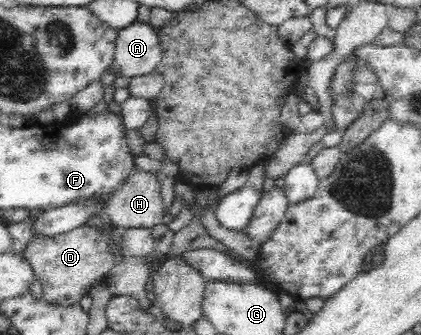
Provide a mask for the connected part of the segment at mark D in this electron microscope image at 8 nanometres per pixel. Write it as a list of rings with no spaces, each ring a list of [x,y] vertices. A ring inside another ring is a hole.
[[[87,225],[52,238],[33,236],[24,251],[24,258],[31,266],[34,277],[41,283],[44,298],[55,304],[69,304],[82,298],[85,291],[102,283],[116,264],[99,230]]]

